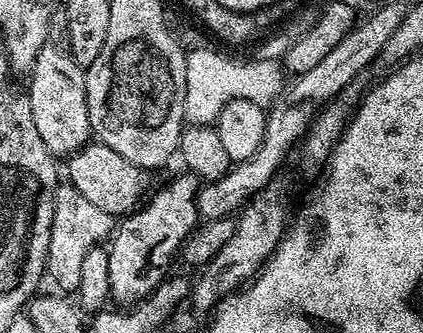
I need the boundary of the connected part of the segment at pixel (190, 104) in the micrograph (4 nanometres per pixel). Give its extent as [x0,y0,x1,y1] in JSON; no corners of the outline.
[185,48,285,125]

